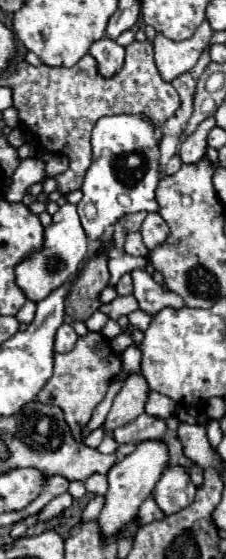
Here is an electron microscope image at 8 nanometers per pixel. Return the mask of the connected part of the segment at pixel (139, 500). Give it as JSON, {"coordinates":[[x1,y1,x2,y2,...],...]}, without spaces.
{"coordinates":[[143,440,143,442,137,444,135,452,121,458,109,470,109,474,107,474,109,490,105,494,105,506,99,514,99,526,101,526,103,536,117,534,127,522,137,518,139,506,151,496,151,492,153,492,155,484,159,482,163,470,167,468,167,462,169,462,169,450,167,450,165,442,161,442,161,440]]}

